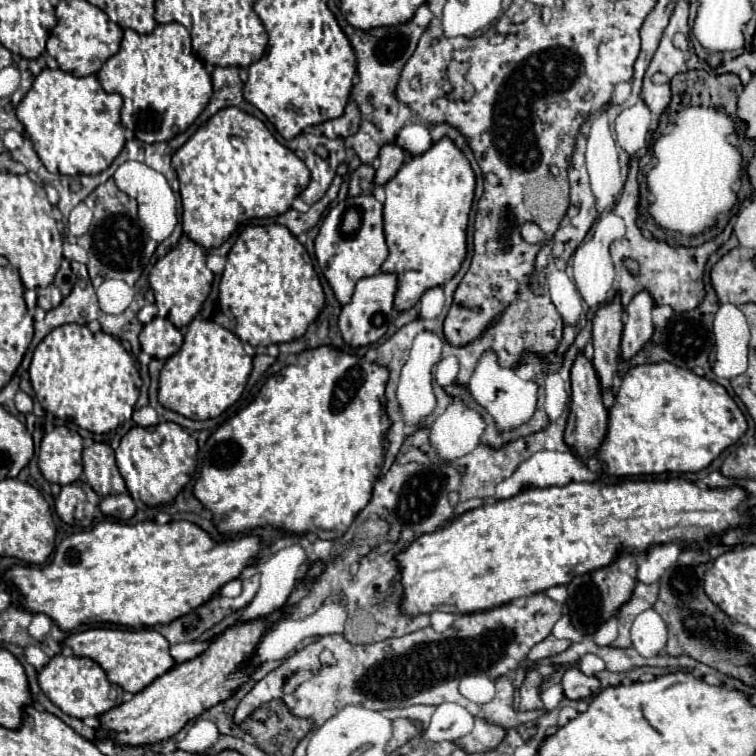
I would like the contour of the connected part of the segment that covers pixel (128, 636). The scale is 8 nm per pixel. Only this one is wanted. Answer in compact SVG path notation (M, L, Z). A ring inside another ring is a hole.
M86 629L68 635L62 645L68 647L74 657L96 661L106 671L108 681L120 685L128 693L142 691L174 665L168 641L154 629Z

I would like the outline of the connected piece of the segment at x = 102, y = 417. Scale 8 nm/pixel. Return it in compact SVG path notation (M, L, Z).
M62 325L46 335L34 349L28 373L44 411L92 433L108 433L128 421L138 401L138 383L142 383L134 357L122 349L120 341L102 331L92 333L88 325Z

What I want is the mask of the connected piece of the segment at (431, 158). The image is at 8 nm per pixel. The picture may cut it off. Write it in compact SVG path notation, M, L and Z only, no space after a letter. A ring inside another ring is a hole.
M450 137L436 141L426 153L408 157L398 173L384 185L384 233L390 249L384 273L398 275L394 307L410 309L426 289L444 285L466 259L466 229L474 203L476 175L470 161Z

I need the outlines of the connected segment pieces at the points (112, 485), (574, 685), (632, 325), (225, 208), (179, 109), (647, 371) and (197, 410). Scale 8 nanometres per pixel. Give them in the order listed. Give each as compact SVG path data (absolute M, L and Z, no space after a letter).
M94 443L84 449L84 481L100 495L126 493L124 479L116 467L114 451L106 443Z
M570 667L564 677L562 677L562 689L564 689L564 695L572 701L578 701L578 699L588 699L592 693L596 693L600 687L600 681L596 677L588 677L584 675L580 669L576 667Z
M640 291L638 295L634 295L630 305L626 307L624 333L622 333L624 359L638 353L642 349L642 345L650 339L650 333L654 331L652 307L654 307L654 299L648 291Z
M222 109L210 117L172 157L172 167L178 173L180 197L182 197L182 229L184 233L204 249L220 247L228 237L244 223L262 217L278 217L292 207L292 201L306 189L310 181L310 171L304 161L300 161L294 151L280 145L266 125L240 111L240 109Z
M180 23L156 25L156 29L146 37L140 37L132 29L124 29L120 51L114 57L110 57L98 71L98 81L102 83L106 93L118 93L122 97L122 123L126 129L134 133L136 139L144 143L170 141L174 135L186 131L194 123L194 119L206 109L214 91L212 79L206 73L202 59L196 57L190 45L190 33Z
M668 361L634 365L622 377L620 389L614 397L614 405L610 407L608 433L598 449L598 457L604 467L604 473L614 477L658 475L668 471L700 471L708 467L726 447L736 443L744 435L746 427L746 417L722 385L698 377L692 371Z
M196 317L184 335L184 343L160 371L160 405L188 417L188 419L214 419L234 405L252 371L252 359L246 355L242 341L222 325Z

